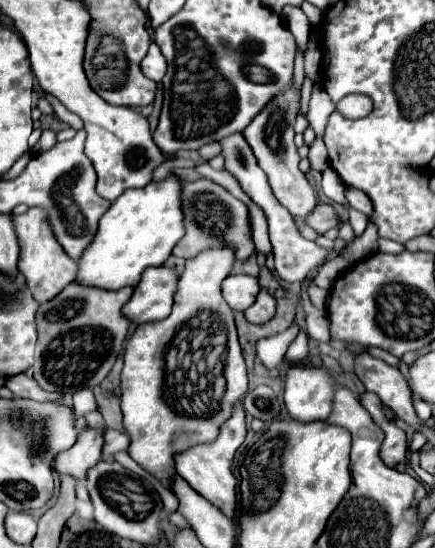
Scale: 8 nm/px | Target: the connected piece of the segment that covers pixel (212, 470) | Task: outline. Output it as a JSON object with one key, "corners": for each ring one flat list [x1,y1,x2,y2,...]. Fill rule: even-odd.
{"corners":[[238,402,234,408,234,414,224,426,220,428,220,436,212,444,200,444,184,454,176,456,176,472,194,488,202,498,206,498,210,504,220,508,228,518,236,518,236,478,230,470,236,450,246,438,246,422,244,422,244,408]]}

